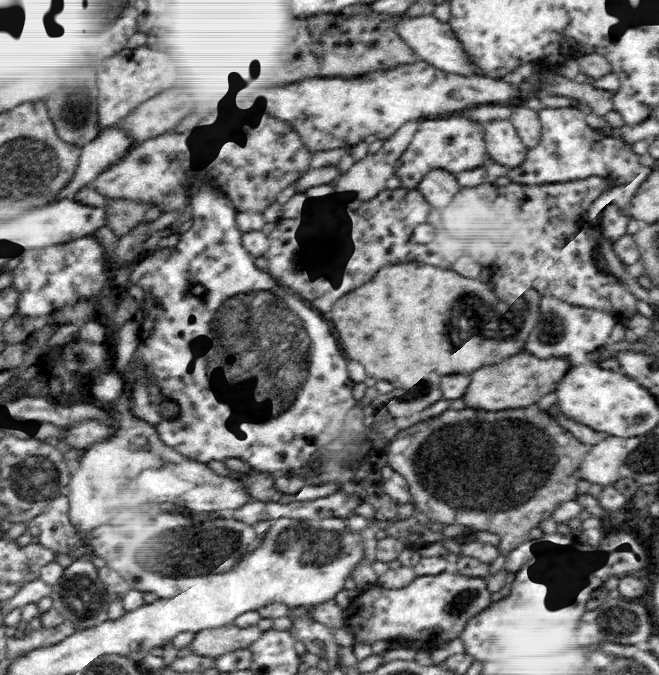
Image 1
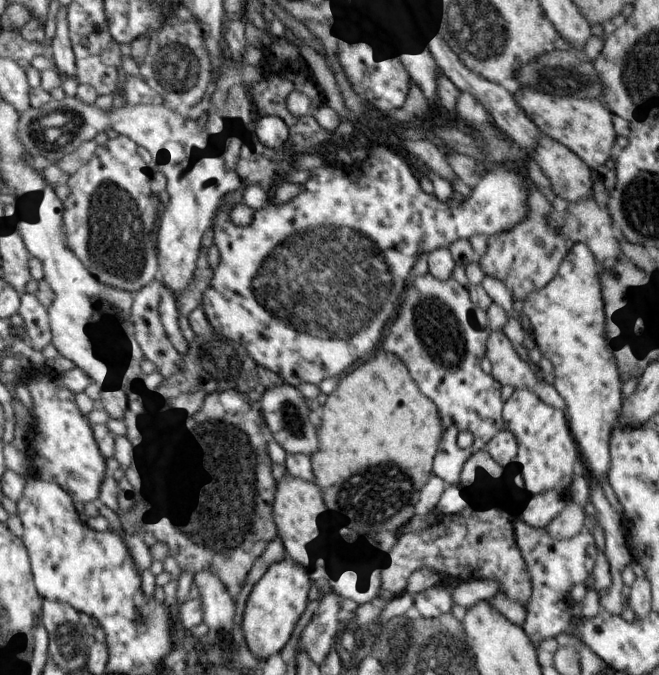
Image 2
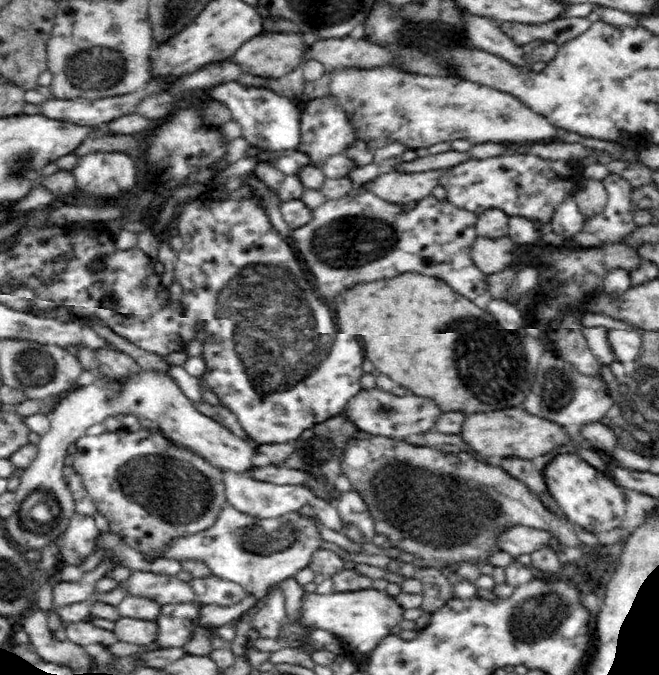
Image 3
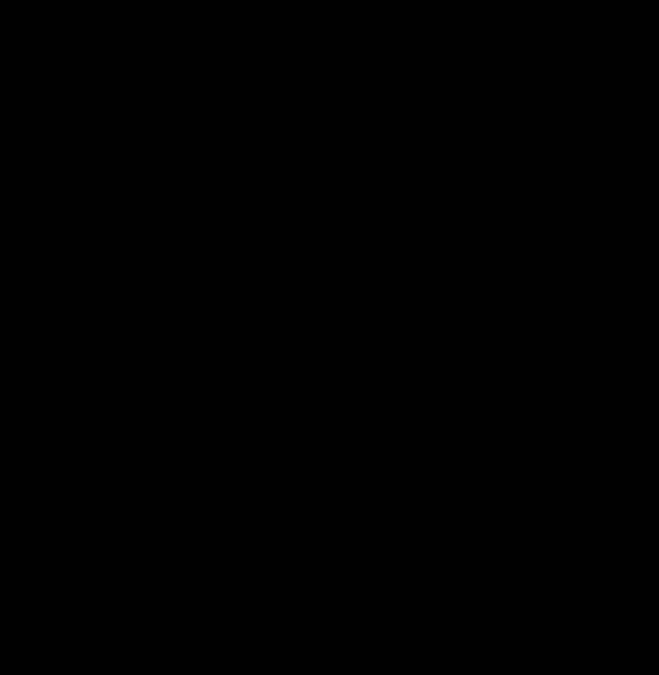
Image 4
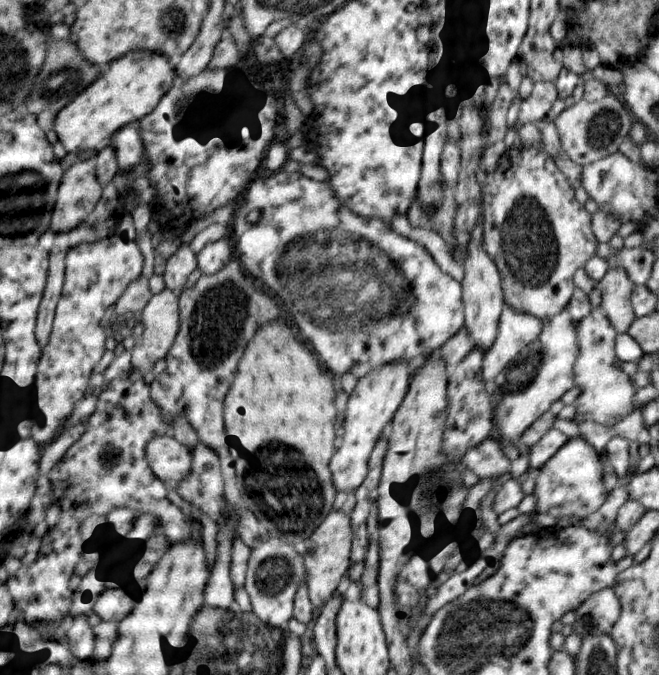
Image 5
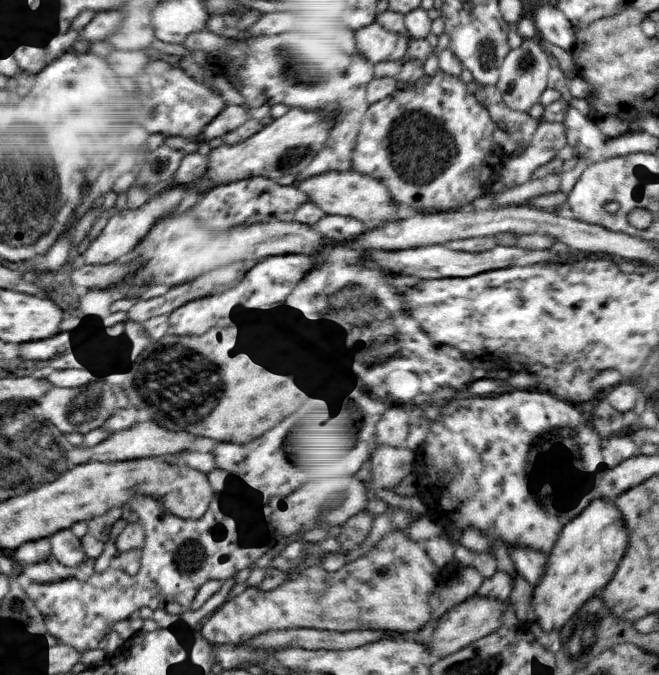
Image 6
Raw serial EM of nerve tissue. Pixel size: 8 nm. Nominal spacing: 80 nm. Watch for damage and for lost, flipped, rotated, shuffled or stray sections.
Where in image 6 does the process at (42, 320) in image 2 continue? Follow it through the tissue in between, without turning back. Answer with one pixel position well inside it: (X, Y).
(284, 69)

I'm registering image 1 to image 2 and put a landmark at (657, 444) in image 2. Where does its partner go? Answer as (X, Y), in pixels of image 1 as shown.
(467, 23)

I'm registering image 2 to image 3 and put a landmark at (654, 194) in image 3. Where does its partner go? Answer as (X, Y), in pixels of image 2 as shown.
(598, 589)

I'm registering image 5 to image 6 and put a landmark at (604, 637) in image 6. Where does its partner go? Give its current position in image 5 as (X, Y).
(46, 68)

